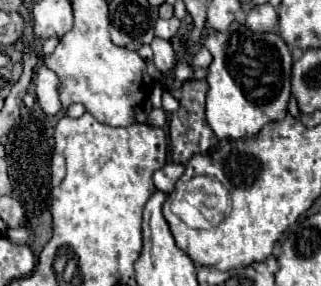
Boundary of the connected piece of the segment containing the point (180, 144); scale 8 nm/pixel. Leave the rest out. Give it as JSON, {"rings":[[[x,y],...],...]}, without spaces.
{"rings":[[[187,80],[181,90],[173,90],[173,96],[181,104],[169,122],[169,138],[171,138],[171,146],[173,146],[171,158],[177,164],[187,164],[193,154],[207,152],[209,148],[213,148],[217,144],[217,138],[205,120],[205,94],[207,94],[205,80]]]}

